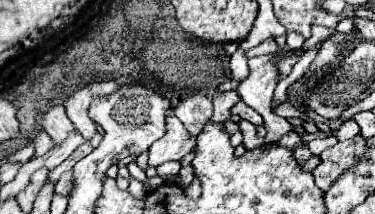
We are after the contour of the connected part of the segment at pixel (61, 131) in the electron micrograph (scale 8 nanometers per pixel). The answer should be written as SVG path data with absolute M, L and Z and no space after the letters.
M53 105L43 113L43 129L53 137L57 145L59 141L65 141L65 137L73 131L73 123L65 115L63 105Z

